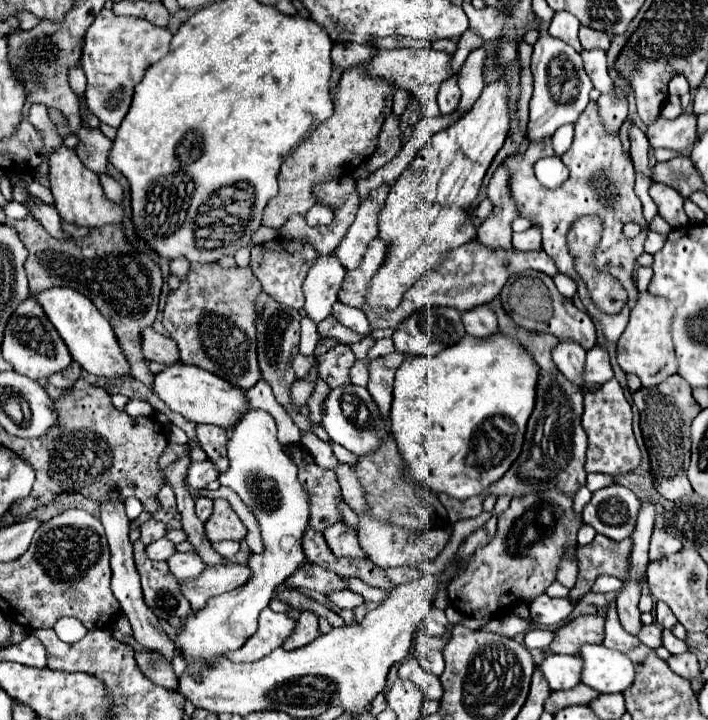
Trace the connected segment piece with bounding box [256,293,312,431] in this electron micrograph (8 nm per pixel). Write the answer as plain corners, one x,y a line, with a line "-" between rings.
260,293
256,297
256,309
258,309
258,319
256,319
256,331
258,331
258,363
262,371
262,379
266,379
272,385
272,391
276,395
276,401
286,409
286,413
294,419
294,423
300,427
300,431
312,431
310,421
300,413
298,407
294,407
292,397
290,397
290,387
296,381
294,369
292,369
292,359
298,353
298,343
300,343
300,313
292,307
280,305
272,301
266,293

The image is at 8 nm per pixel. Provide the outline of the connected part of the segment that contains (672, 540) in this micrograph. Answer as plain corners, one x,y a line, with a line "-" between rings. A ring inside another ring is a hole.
654,529
652,541
650,541
650,561
656,561
664,555
672,555
678,551
682,551
682,545
680,541
676,541
676,537
668,533
660,533
660,529

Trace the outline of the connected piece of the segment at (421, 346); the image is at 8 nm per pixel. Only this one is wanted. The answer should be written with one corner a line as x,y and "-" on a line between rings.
424,307
424,309
414,311
410,317
406,317
394,331
392,339
394,339
398,353
436,355
444,347
458,343
464,335
466,335
466,331
464,331
464,325
460,319
460,311
456,311
454,307

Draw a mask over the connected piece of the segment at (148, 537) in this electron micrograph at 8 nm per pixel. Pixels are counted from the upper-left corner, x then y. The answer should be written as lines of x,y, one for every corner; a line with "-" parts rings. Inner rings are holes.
148,519
148,521
142,525
140,541
144,541
144,543
148,545
148,543
154,543
156,539
162,539
164,535
166,535
166,523
156,521
156,519

